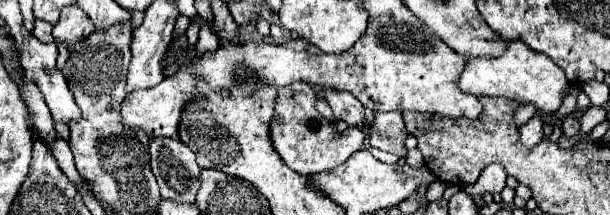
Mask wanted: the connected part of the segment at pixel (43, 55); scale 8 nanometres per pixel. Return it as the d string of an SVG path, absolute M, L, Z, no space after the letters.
M33 35L27 37L29 39L19 49L25 75L33 79L41 89L45 103L51 109L55 121L69 123L73 119L79 119L79 107L73 101L67 81L63 79L61 71L55 69L55 61L57 61L55 43L41 43Z

